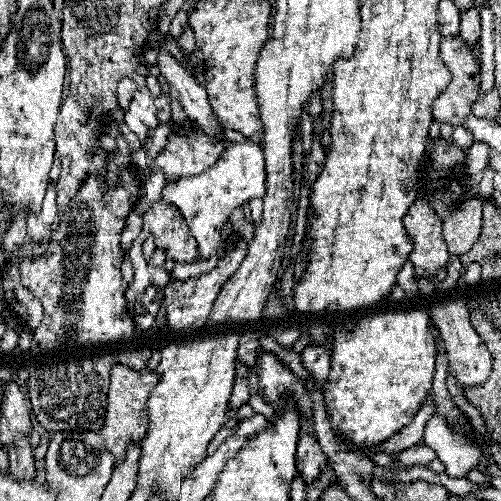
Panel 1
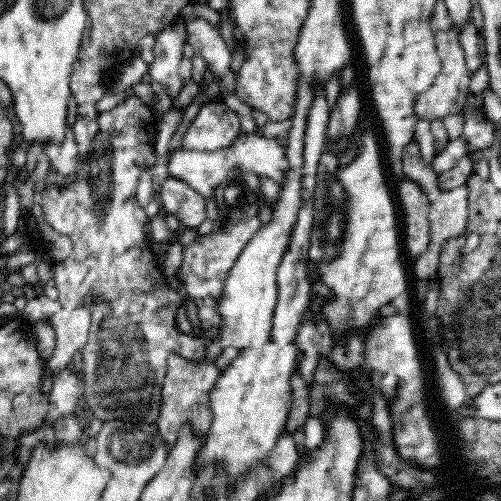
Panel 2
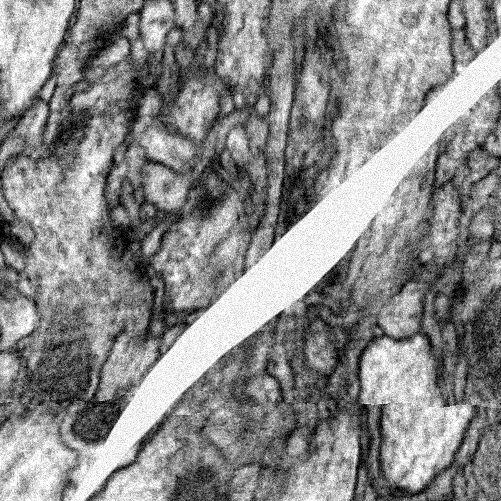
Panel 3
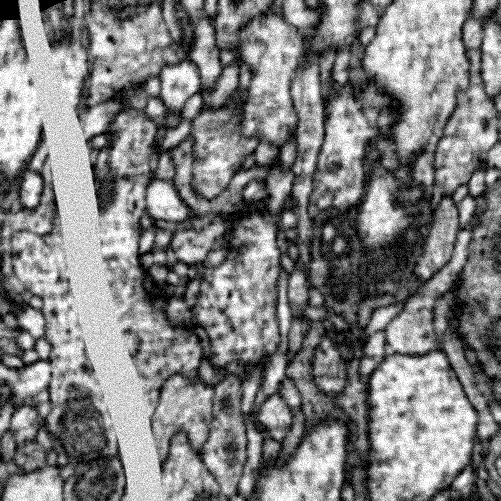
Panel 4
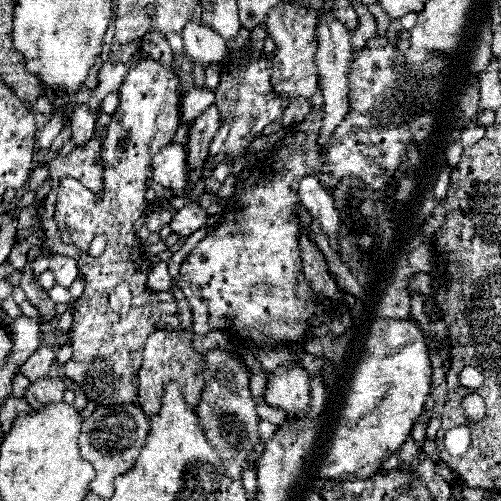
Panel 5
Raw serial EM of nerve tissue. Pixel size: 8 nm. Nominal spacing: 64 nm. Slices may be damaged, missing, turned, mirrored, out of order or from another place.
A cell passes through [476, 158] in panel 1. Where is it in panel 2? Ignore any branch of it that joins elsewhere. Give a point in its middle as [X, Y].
[457, 176]

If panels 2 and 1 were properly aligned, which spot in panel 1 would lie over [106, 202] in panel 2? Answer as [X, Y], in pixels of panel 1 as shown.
[82, 262]

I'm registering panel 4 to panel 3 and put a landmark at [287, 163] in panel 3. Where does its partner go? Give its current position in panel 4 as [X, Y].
[317, 202]

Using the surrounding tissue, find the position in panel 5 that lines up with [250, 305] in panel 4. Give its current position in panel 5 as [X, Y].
[249, 276]

